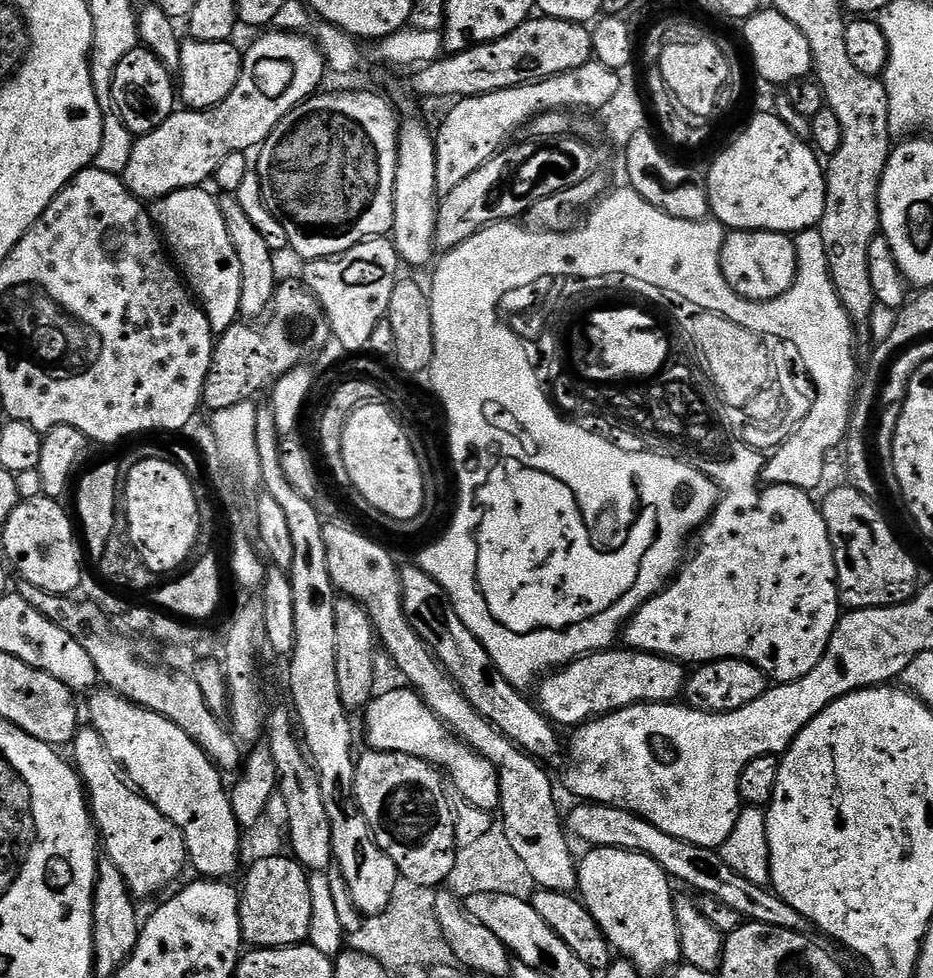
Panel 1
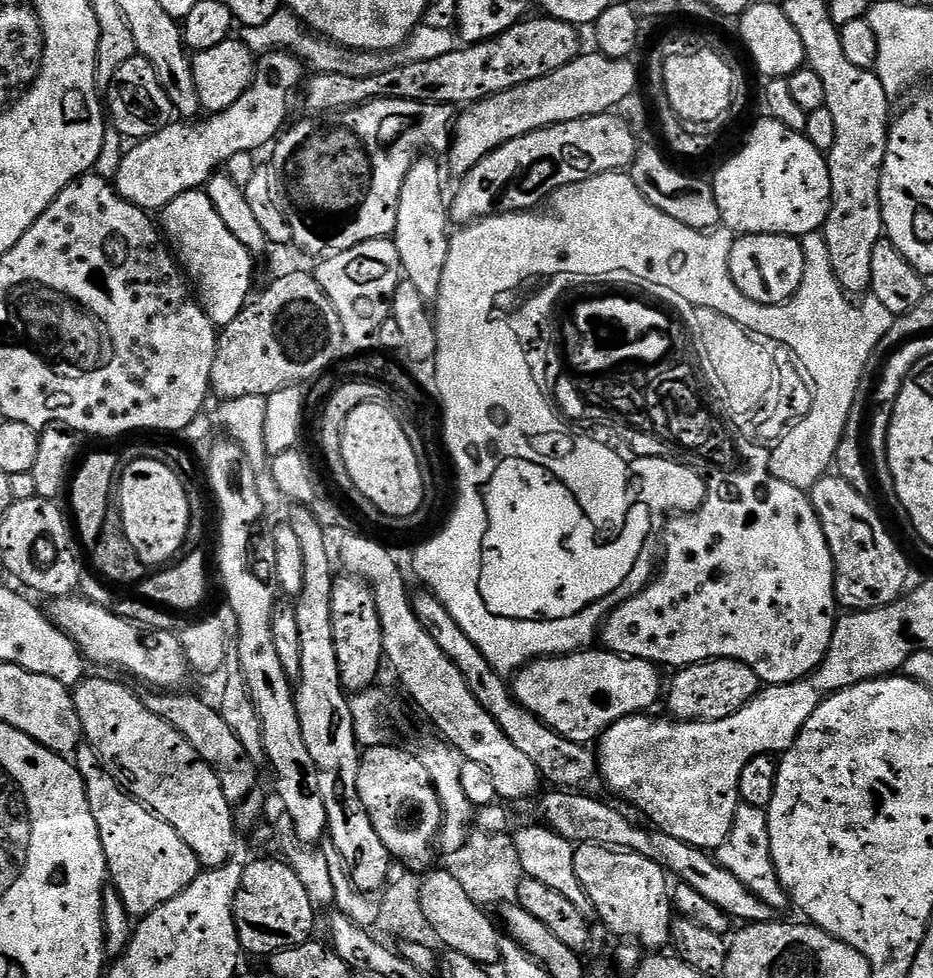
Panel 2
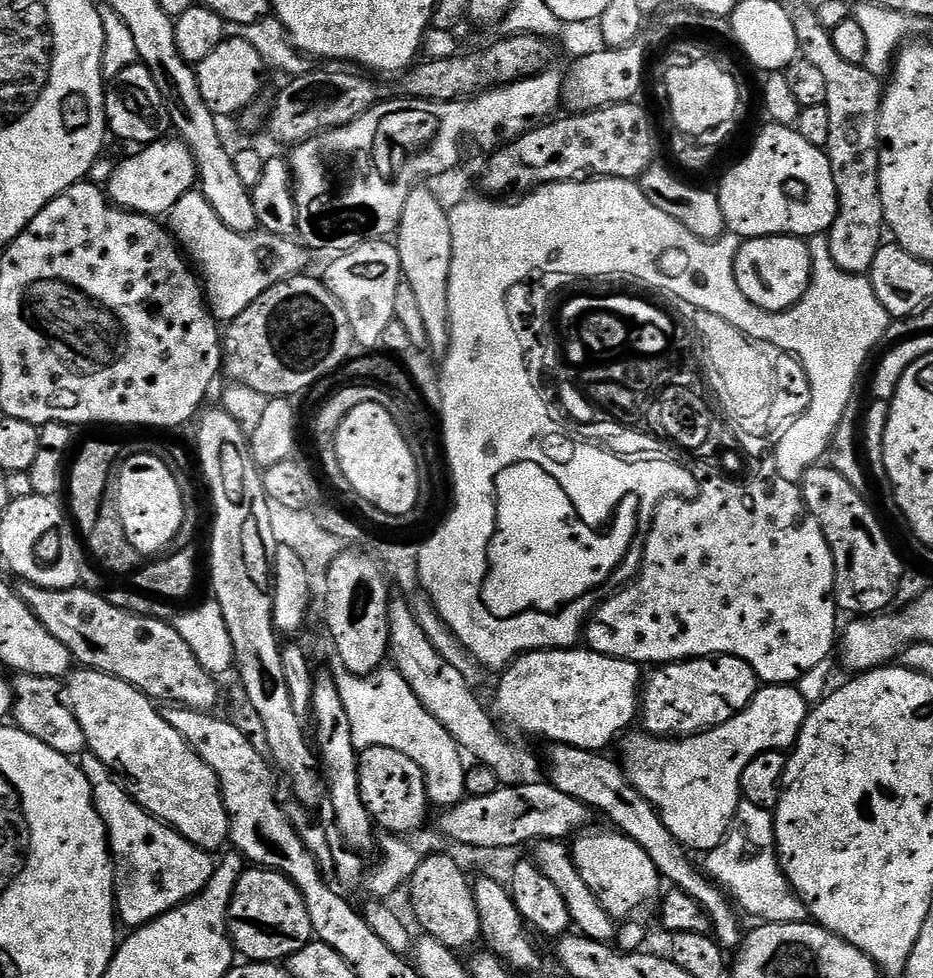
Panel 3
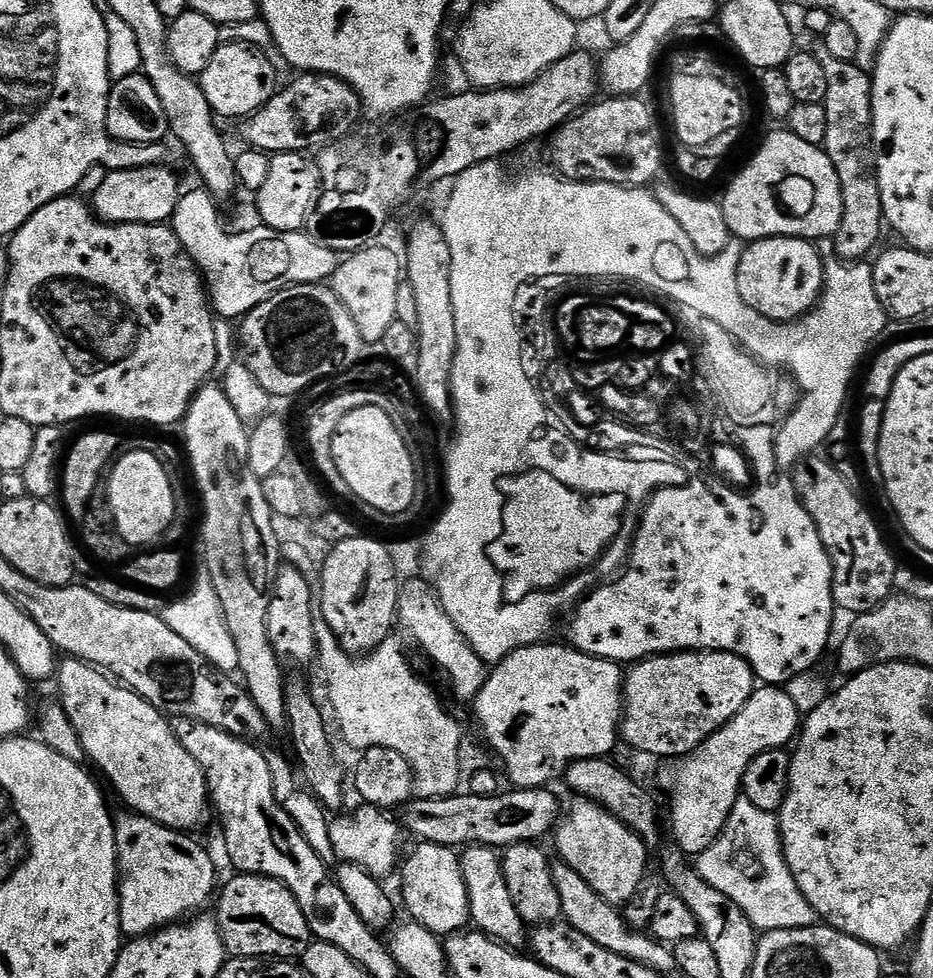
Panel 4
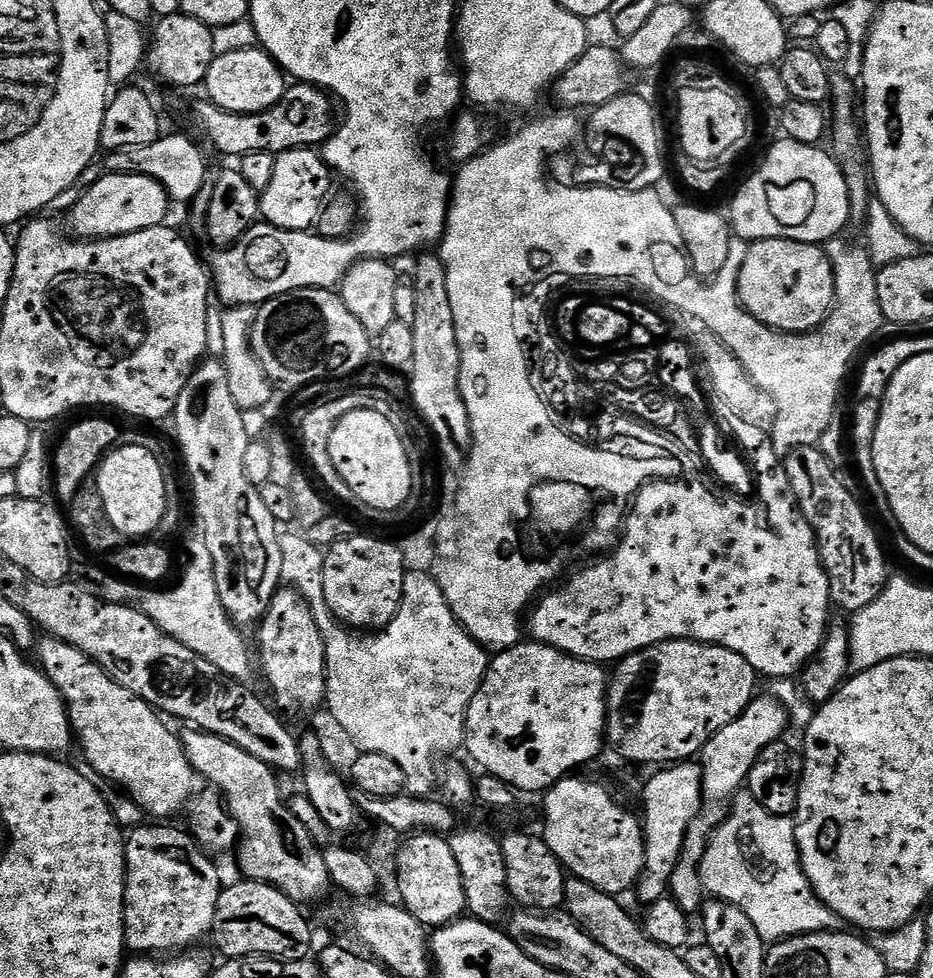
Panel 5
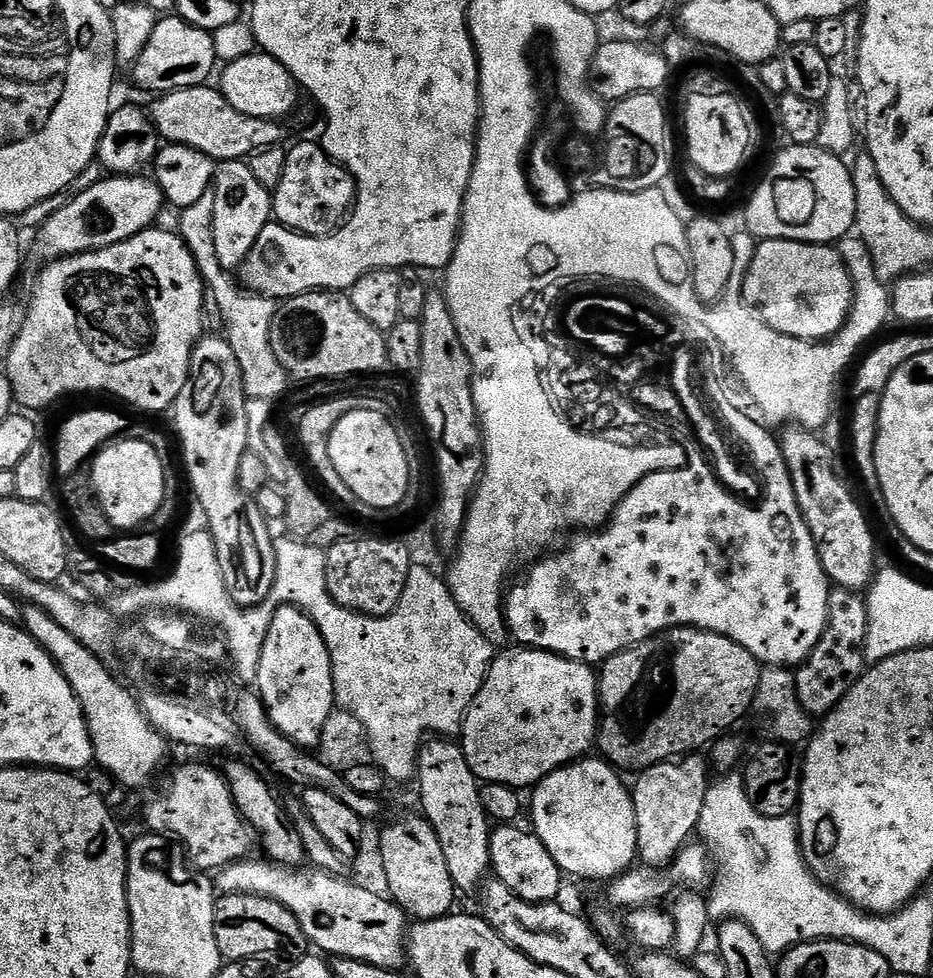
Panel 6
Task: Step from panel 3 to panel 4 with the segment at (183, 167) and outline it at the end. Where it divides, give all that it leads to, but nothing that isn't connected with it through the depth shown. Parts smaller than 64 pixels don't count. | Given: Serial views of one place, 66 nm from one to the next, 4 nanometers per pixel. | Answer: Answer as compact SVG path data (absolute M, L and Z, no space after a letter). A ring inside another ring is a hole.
M124 168L121 172L108 172L106 182L98 186L90 204L97 217L109 224L163 224L171 221L172 212L181 195L180 180L168 168Z

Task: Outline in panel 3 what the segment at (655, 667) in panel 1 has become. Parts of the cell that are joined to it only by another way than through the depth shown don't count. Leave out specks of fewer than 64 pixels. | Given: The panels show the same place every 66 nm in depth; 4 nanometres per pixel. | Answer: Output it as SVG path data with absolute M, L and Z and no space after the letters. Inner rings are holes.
M584 646L544 648L540 652L526 652L517 656L499 676L496 697L493 698L492 704L490 703L495 719L505 729L513 728L524 736L541 736L552 744L569 744L591 752L607 749L607 744L616 735L619 737L625 730L633 727L632 719L637 719L640 710L641 665L617 656L598 654Z

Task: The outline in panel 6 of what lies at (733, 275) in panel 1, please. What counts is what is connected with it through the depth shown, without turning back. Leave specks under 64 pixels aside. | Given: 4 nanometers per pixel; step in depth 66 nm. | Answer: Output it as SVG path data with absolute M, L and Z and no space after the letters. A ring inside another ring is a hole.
M759 241L744 275L745 303L766 326L790 338L829 340L848 321L853 295L854 285L839 251L827 244Z

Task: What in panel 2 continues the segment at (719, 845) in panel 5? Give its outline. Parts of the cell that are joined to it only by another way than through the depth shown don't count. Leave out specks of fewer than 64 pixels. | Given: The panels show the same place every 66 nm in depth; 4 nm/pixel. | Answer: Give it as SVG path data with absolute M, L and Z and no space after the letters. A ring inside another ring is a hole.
M741 802L736 808L730 834L724 843L715 849L714 856L720 861L723 868L730 870L730 874L734 874L734 878L738 878L738 882L742 882L742 886L746 886L746 890L750 890L755 896L762 898L762 902L766 902L766 906L777 910L789 907L789 898L784 893L784 887L780 885L774 858L770 854L770 830L765 809L755 808Z

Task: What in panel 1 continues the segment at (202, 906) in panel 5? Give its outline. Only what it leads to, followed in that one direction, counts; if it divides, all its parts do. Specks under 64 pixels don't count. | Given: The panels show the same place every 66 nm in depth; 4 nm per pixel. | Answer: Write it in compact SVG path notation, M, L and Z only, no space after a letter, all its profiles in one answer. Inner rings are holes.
M84 726L79 729L74 740L70 744L70 750L76 755L74 759L74 767L86 789L86 795L88 798L88 806L92 814L92 823L98 833L99 843L102 845L103 855L110 862L114 862L114 866L118 866L118 870L122 870L122 874L126 878L126 886L132 891L133 897L141 898L140 896L156 896L163 888L168 888L180 875L184 872L184 867L189 867L190 861L188 859L188 848L184 844L182 834L178 830L178 826L174 826L174 822L170 822L170 818L166 818L163 814L152 805L147 798L140 795L131 784L127 783L125 777L122 775L121 769L112 761L110 754L106 750L106 746L102 742L102 738L98 734L98 730L91 726Z

